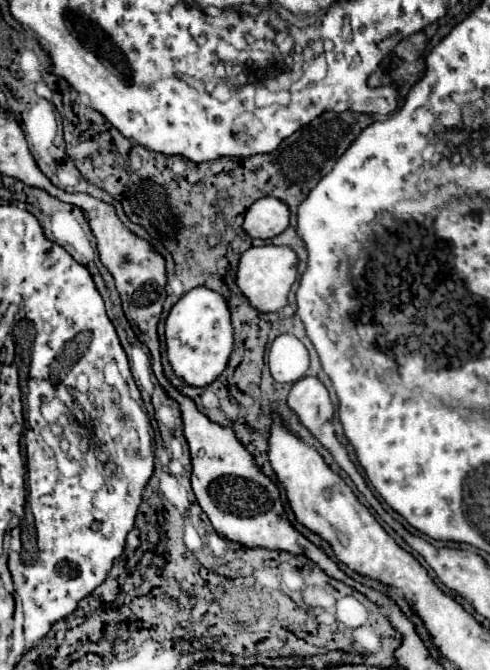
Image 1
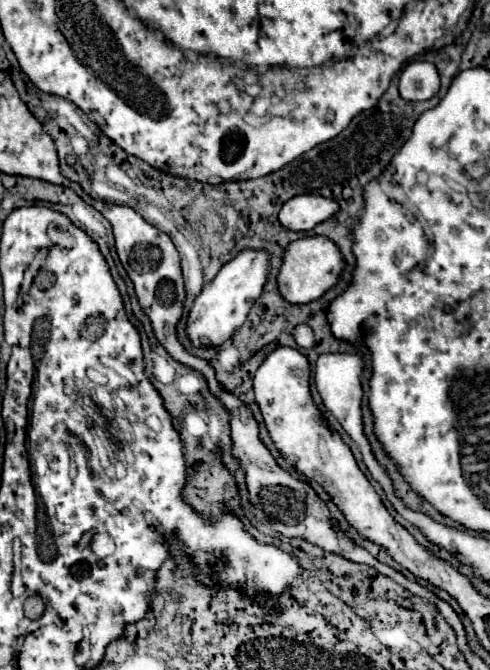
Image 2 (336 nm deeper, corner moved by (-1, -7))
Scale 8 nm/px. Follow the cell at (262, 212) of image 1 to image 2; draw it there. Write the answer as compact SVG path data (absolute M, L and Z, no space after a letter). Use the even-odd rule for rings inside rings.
M302 194L288 200L280 210L280 224L288 230L312 230L316 224L332 218L340 210L334 198L324 198L318 194Z

